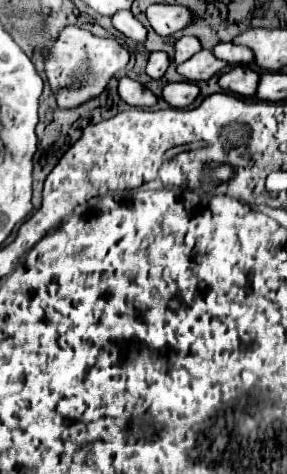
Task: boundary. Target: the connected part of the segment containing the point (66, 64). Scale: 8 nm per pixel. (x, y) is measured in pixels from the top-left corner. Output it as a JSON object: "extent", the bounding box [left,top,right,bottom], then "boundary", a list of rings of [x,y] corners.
{"extent":[45,27,129,107],"boundary":[[[65,27],[51,47],[49,57],[45,61],[45,73],[51,83],[53,93],[57,95],[59,107],[77,107],[91,97],[97,97],[109,83],[109,79],[125,67],[129,61],[129,51],[113,37],[101,39],[83,31],[79,27]]]}

